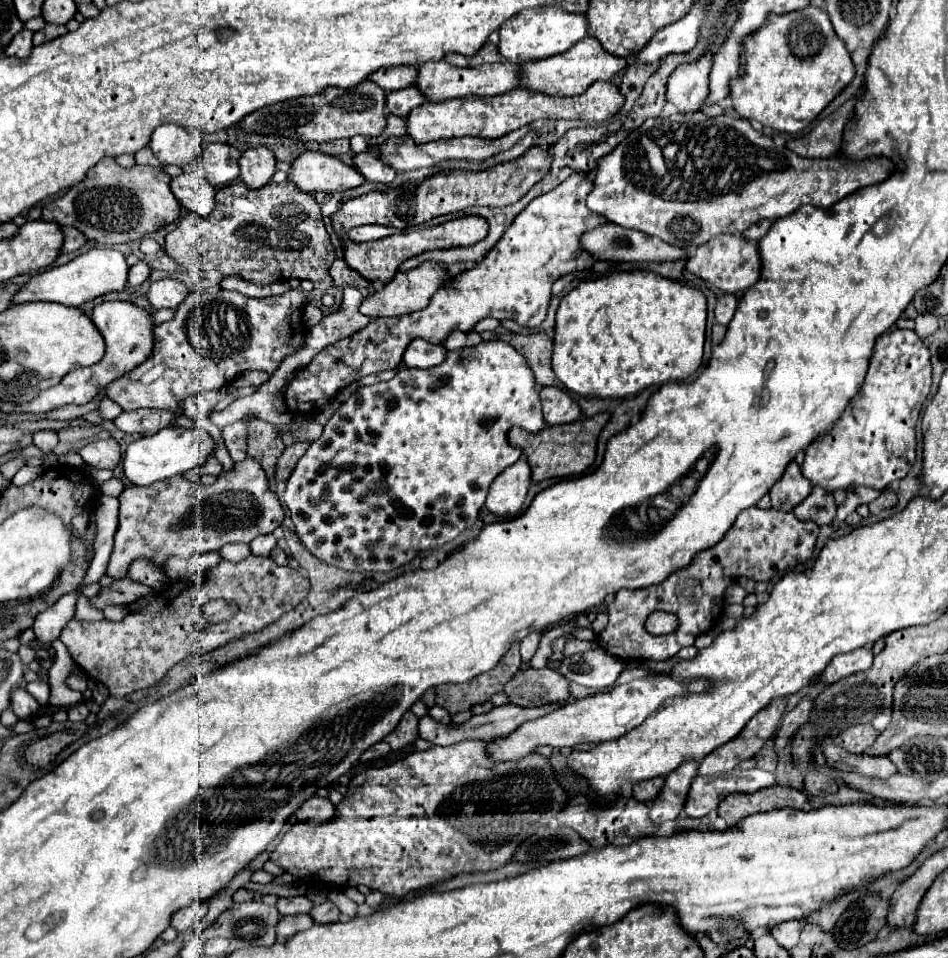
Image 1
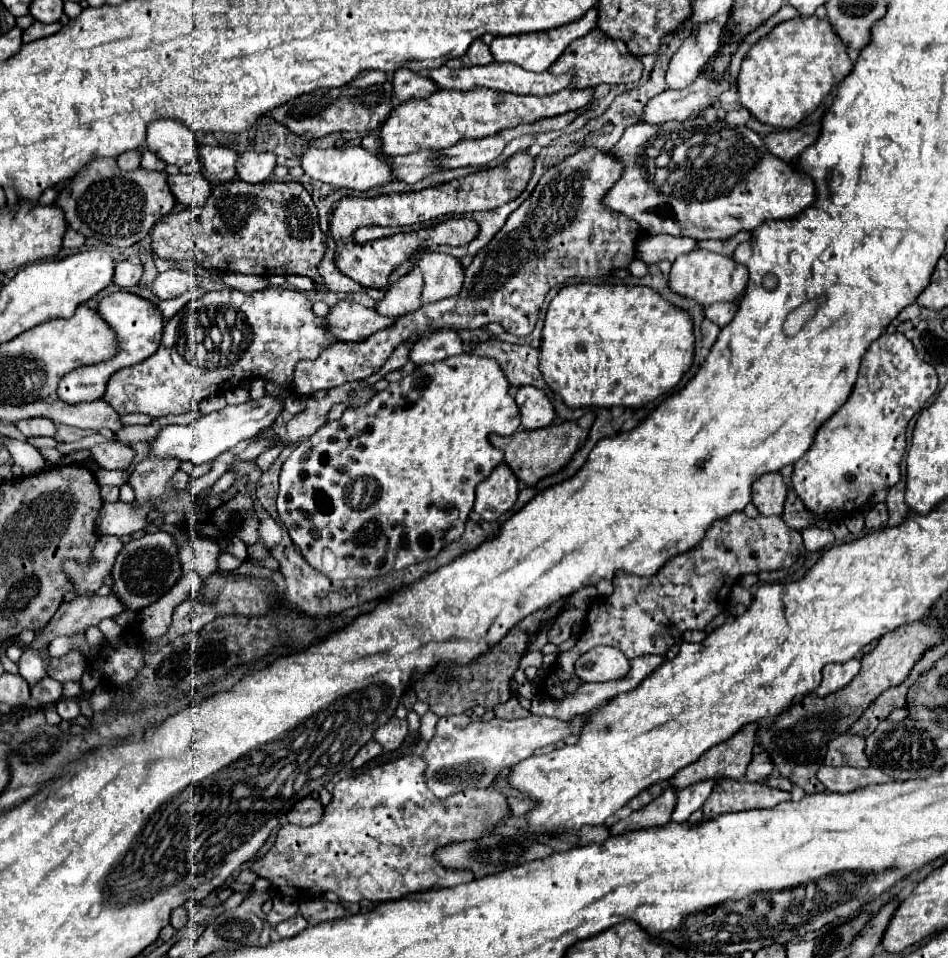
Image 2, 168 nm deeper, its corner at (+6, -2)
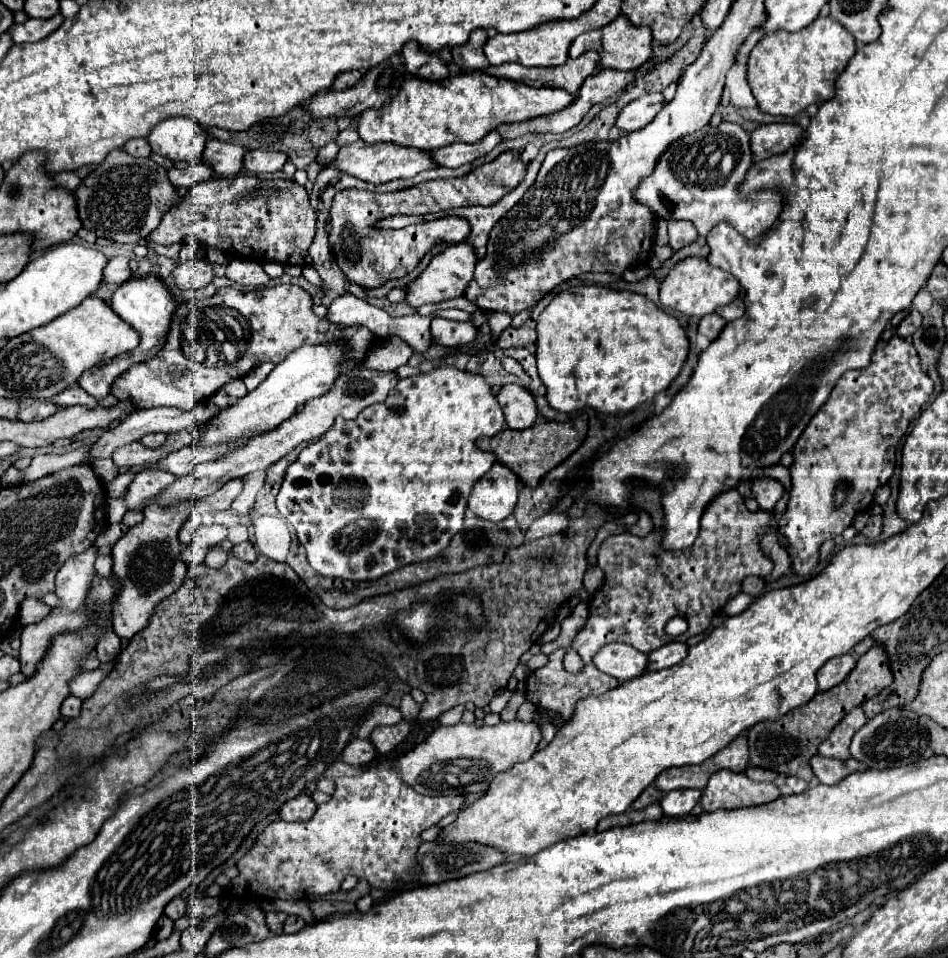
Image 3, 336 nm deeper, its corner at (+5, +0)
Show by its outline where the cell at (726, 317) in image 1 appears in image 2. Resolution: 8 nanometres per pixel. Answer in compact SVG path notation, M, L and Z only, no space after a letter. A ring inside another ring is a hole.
M715 302L713 306L709 306L709 308L705 310L705 316L707 316L709 320L717 322L719 326L725 326L727 322L733 320L735 312L737 312L737 304L735 304L735 302Z

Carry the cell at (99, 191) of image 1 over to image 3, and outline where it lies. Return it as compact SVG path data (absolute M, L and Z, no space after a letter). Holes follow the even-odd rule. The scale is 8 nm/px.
M124 150L110 152L104 162L80 182L74 194L84 228L120 244L138 244L140 240L146 240L160 224L164 212L180 202L180 196L162 166L150 158L128 156Z

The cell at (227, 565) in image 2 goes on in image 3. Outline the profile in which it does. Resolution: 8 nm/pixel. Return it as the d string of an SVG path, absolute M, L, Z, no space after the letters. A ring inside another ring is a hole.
M212 550L206 556L206 566L210 566L210 568L222 568L224 562L226 562L226 552L224 550Z

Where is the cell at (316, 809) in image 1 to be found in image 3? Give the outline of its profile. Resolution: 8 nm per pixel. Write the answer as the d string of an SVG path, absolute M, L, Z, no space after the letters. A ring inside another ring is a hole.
M302 792L296 798L282 804L280 818L286 822L306 822L314 816L314 812L316 812L316 802Z

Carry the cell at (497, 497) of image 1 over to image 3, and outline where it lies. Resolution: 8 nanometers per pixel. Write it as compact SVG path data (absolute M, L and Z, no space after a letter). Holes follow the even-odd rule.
M494 464L486 476L482 476L468 498L468 508L490 522L502 522L512 514L518 500L518 476L502 464Z

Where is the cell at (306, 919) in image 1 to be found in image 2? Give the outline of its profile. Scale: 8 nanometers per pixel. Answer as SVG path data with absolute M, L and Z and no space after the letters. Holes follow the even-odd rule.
M293 916L289 920L283 920L281 924L275 926L277 934L281 938L291 938L291 936L297 936L299 932L303 932L307 928L307 920L303 916Z

